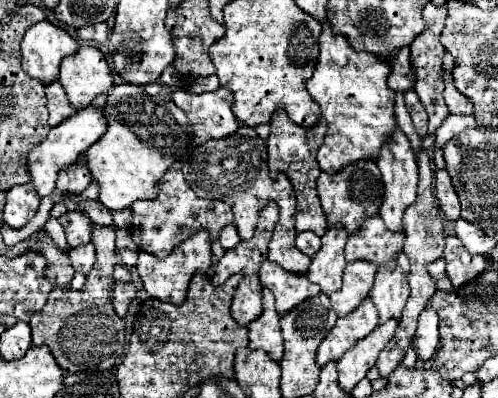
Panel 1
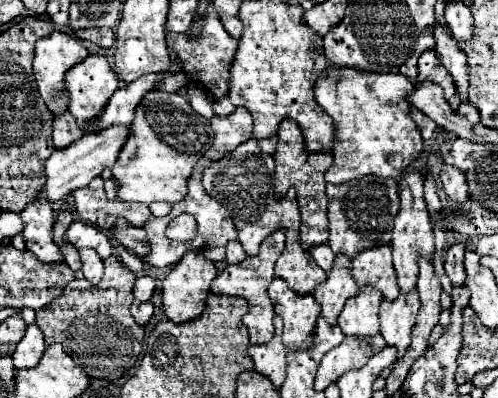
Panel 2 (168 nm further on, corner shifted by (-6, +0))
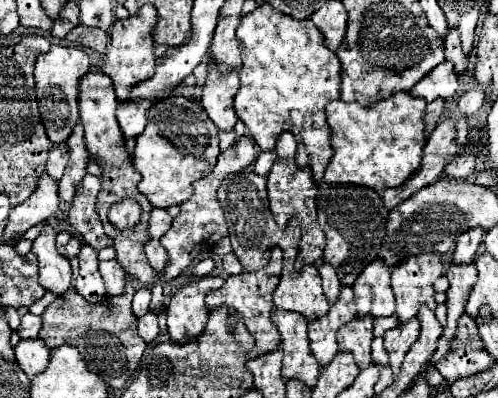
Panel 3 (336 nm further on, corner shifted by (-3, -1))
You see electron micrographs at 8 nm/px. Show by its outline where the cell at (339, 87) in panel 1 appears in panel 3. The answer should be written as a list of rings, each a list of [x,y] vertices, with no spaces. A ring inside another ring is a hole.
[[[406,91],[390,95],[372,107],[344,101],[328,103],[326,115],[328,125],[332,127],[334,157],[324,173],[324,181],[350,183],[370,187],[374,191],[406,183],[418,171],[426,145],[424,107],[424,99],[416,99]]]

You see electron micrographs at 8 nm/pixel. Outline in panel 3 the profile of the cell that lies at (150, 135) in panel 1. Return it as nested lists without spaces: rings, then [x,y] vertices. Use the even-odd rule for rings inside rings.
[[[186,97],[162,99],[148,111],[148,125],[138,135],[136,147],[134,147],[134,167],[142,173],[142,181],[138,185],[140,193],[144,193],[154,207],[168,209],[170,205],[182,205],[184,201],[188,201],[192,197],[192,183],[212,171],[218,155],[220,155],[218,129],[208,119],[206,111]]]

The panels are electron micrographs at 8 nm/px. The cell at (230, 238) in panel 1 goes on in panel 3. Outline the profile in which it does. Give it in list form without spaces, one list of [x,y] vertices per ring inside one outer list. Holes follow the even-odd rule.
[[[228,253],[228,255],[222,257],[222,267],[224,267],[224,271],[226,271],[228,275],[240,275],[240,273],[242,273],[242,265],[240,265],[240,261],[236,259],[234,253]]]

